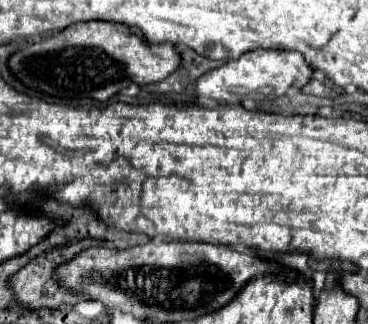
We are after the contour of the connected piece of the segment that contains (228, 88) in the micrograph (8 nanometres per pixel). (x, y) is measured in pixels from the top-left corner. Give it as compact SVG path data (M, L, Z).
M246 52L238 60L228 60L224 66L210 70L200 80L196 80L196 96L212 98L220 104L240 104L244 100L264 102L272 96L280 98L288 92L304 88L312 78L312 72L314 70L308 68L308 64L304 64L304 56L300 56L300 52Z

